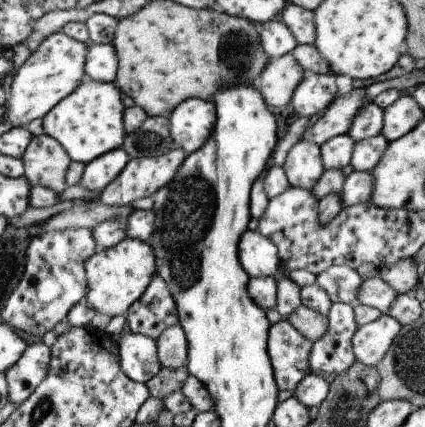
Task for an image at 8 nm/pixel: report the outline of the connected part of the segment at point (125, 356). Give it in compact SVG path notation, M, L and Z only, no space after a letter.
M122 333L117 344L119 366L127 378L145 384L159 372L156 339L139 333Z

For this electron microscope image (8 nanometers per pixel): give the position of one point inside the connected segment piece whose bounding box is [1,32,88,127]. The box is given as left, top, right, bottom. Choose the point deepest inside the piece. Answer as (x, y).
(55, 68)

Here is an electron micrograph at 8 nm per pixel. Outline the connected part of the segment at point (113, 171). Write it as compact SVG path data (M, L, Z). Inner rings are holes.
M121 147L110 150L83 167L78 184L99 193L123 170L129 159L130 156Z

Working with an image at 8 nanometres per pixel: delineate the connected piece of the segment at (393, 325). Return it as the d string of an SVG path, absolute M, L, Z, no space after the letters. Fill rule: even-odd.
M387 313L358 327L350 342L356 360L367 366L375 366L387 352L400 328L400 322Z

